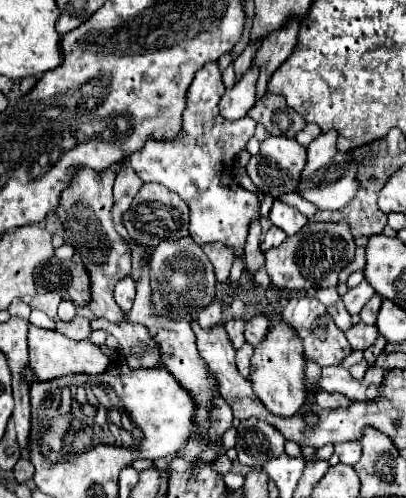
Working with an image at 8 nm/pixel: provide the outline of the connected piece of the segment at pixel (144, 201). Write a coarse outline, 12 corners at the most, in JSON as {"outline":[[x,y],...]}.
{"outline":[[143,185],[123,225],[157,247],[181,239],[189,207],[171,189]]}

